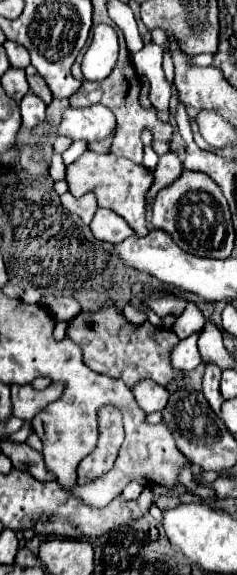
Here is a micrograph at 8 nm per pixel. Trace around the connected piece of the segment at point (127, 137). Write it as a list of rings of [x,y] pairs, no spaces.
[[[119,29],[119,41],[121,41],[121,53],[119,53],[117,69],[105,81],[97,81],[97,83],[83,81],[81,89],[75,95],[71,95],[69,101],[71,101],[71,107],[89,107],[89,105],[95,105],[95,103],[101,103],[101,105],[109,107],[113,111],[113,115],[117,117],[117,129],[115,129],[115,135],[113,135],[109,153],[119,155],[119,157],[129,157],[135,163],[143,163],[141,133],[147,129],[147,131],[151,131],[151,135],[153,135],[155,141],[171,143],[171,139],[173,139],[173,127],[169,123],[163,123],[157,117],[157,109],[155,107],[149,107],[149,109],[141,107],[141,103],[139,103],[141,81],[137,79],[137,73],[135,73],[135,69],[131,65],[131,55],[129,55],[129,51],[125,47],[121,29]]]

